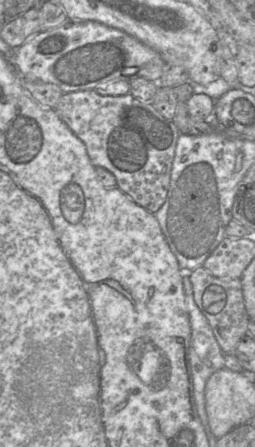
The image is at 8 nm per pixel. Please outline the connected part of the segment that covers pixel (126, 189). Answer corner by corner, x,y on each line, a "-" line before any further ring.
94,89
80,90
64,93
55,107
55,111
60,119
69,127
69,129
85,144
86,151
92,164
95,167
102,167
111,172
117,181
117,188
132,199
137,205
141,206
150,213
156,213
164,204
170,184
171,169
175,155
175,149
179,135
179,129
172,120
167,120
153,106
152,101
143,101
134,97
131,93
120,96
103,96

